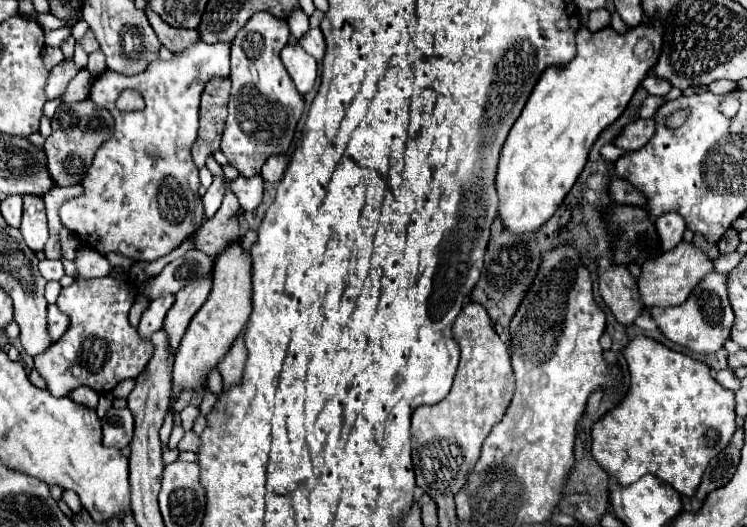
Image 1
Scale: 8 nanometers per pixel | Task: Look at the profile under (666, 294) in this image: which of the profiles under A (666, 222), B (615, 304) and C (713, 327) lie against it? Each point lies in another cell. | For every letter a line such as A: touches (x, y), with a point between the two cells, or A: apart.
A: touches (673, 247)
B: touches (639, 294)
C: touches (687, 297)

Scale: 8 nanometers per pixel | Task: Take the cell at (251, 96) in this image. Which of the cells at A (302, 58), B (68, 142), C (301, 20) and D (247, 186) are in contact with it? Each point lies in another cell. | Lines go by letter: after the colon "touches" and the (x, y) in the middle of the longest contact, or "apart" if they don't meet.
A: touches (288, 72)
B: apart
C: touches (288, 26)
D: touches (249, 176)

